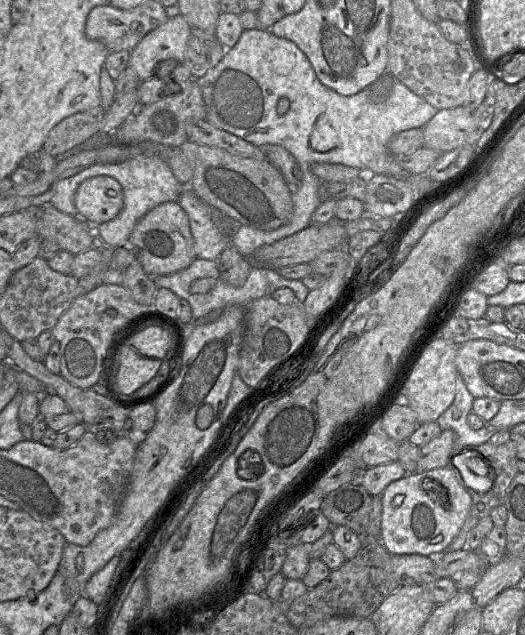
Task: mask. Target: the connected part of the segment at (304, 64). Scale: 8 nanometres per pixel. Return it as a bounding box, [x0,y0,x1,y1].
[196,30,438,261]

